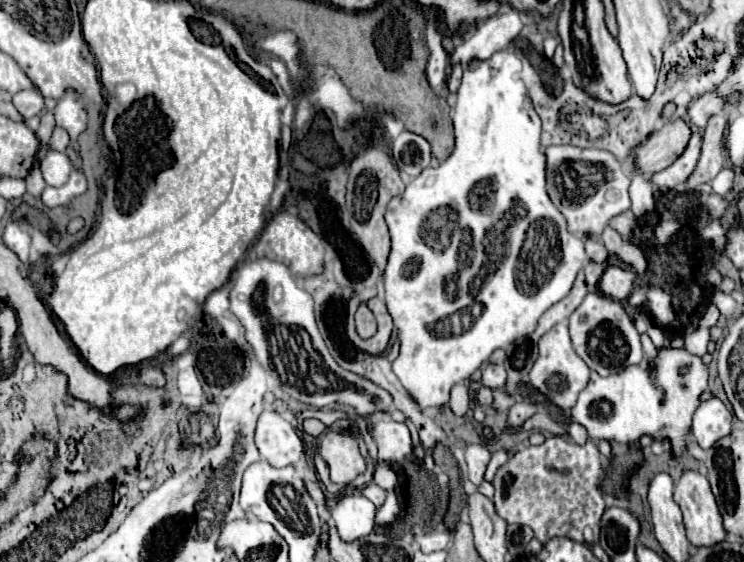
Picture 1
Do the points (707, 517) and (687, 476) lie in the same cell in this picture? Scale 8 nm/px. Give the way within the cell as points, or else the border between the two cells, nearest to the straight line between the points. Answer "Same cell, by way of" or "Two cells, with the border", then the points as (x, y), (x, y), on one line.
Same cell, by way of (701, 489)

